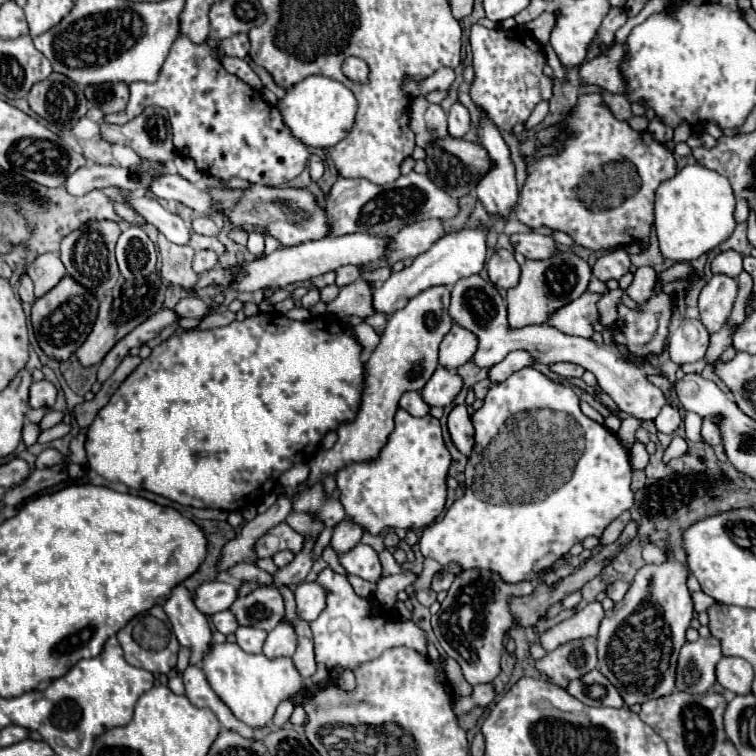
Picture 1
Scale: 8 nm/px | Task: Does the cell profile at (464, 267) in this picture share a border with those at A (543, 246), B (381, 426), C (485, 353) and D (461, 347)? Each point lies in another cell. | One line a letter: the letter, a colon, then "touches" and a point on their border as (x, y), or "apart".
A: apart
B: touches (417, 294)
C: touches (464, 277)
D: apart

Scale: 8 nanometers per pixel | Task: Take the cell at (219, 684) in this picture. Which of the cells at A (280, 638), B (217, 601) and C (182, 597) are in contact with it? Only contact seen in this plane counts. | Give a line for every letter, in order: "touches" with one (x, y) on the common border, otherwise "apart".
A: touches (275, 657)
B: apart
C: touches (205, 652)

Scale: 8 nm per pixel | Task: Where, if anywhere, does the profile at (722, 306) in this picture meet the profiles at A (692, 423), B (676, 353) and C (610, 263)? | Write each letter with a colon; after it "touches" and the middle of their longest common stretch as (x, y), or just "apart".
A: apart
B: touches (704, 325)
C: apart

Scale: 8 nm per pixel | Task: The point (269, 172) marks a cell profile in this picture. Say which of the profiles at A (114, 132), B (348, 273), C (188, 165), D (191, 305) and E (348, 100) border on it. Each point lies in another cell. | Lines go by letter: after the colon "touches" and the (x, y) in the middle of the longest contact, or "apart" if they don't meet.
A: touches (140, 113)
B: apart
C: touches (192, 160)
D: apart
E: touches (289, 128)

